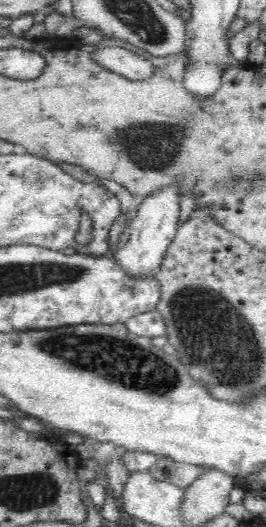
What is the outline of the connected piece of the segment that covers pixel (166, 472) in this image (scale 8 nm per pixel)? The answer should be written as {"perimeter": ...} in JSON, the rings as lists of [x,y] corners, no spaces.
{"perimeter":[[[158,456],[155,465],[149,470],[159,481],[168,481],[185,491],[207,469],[203,465],[181,463],[169,457]]]}

